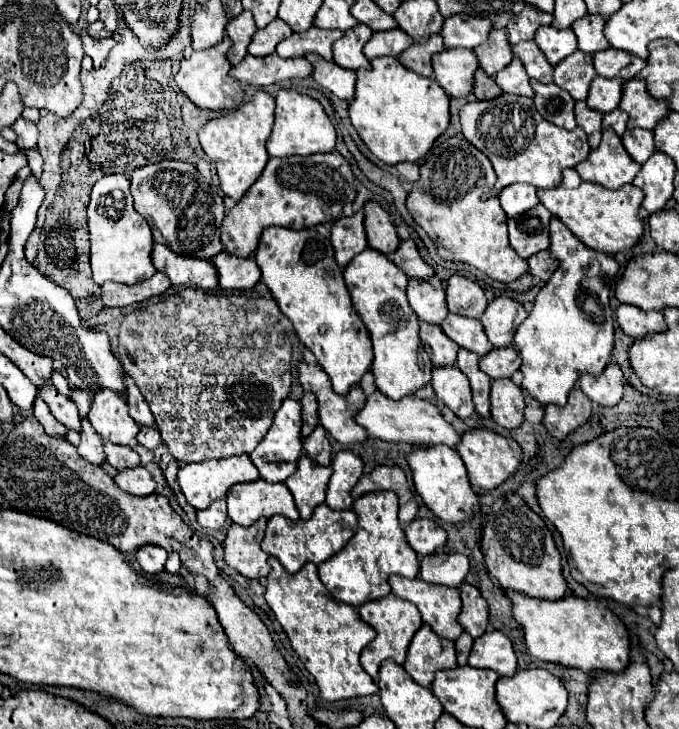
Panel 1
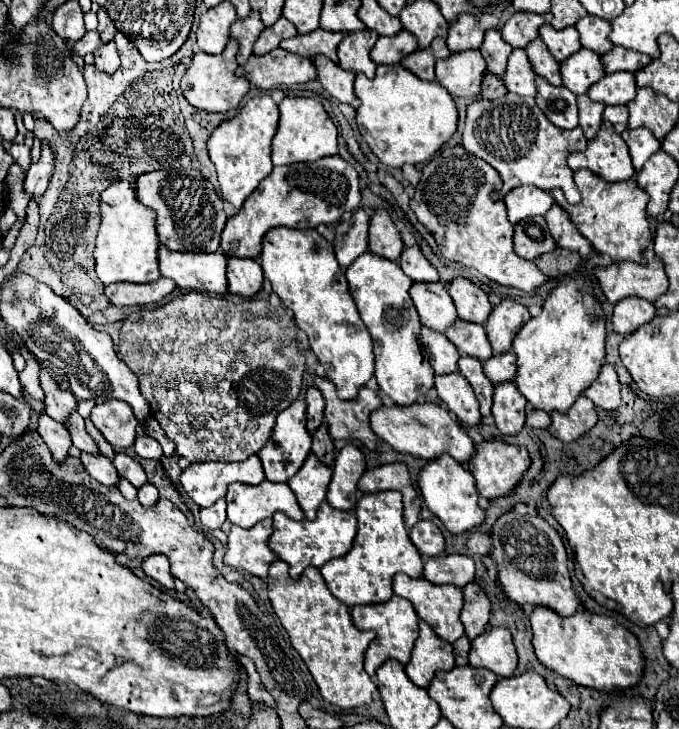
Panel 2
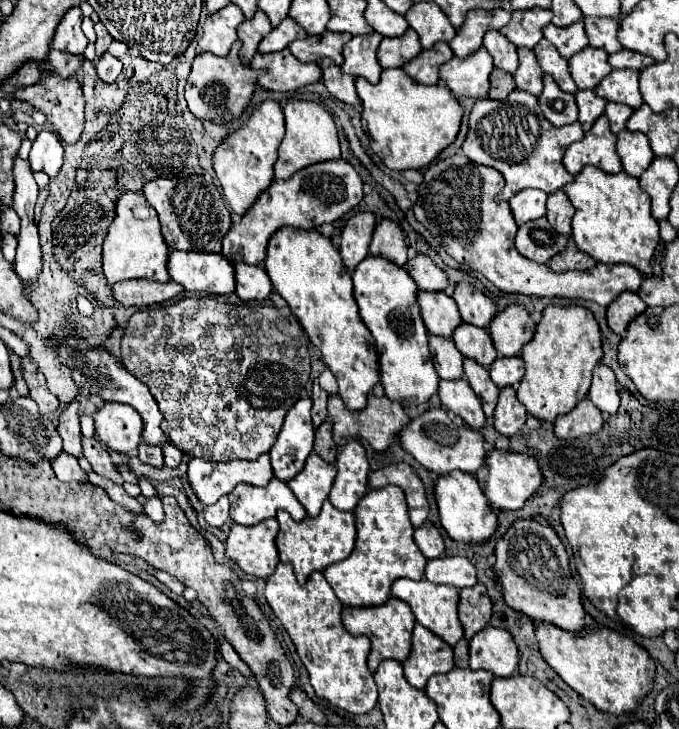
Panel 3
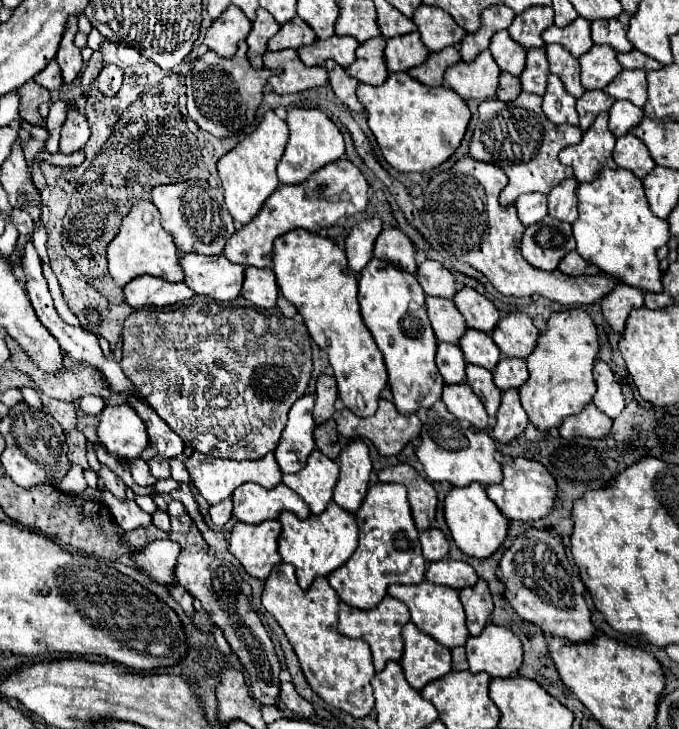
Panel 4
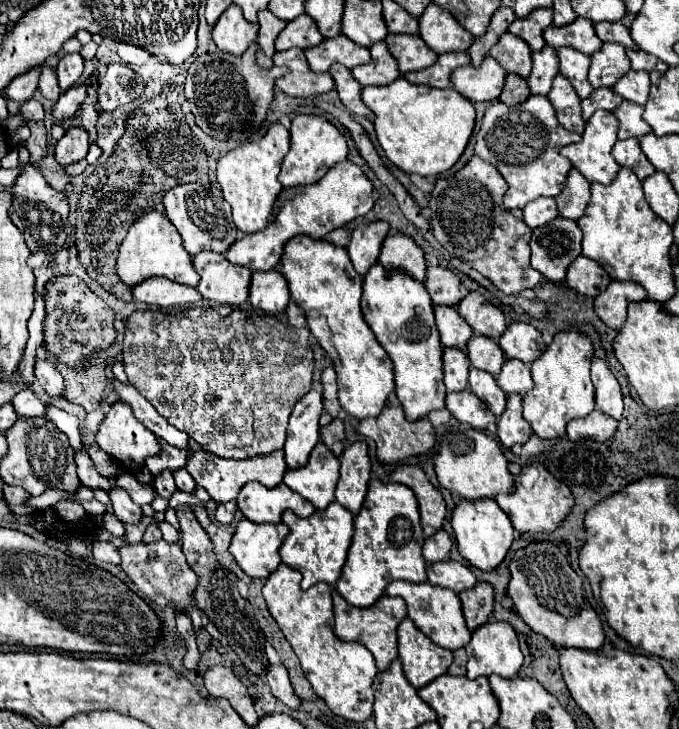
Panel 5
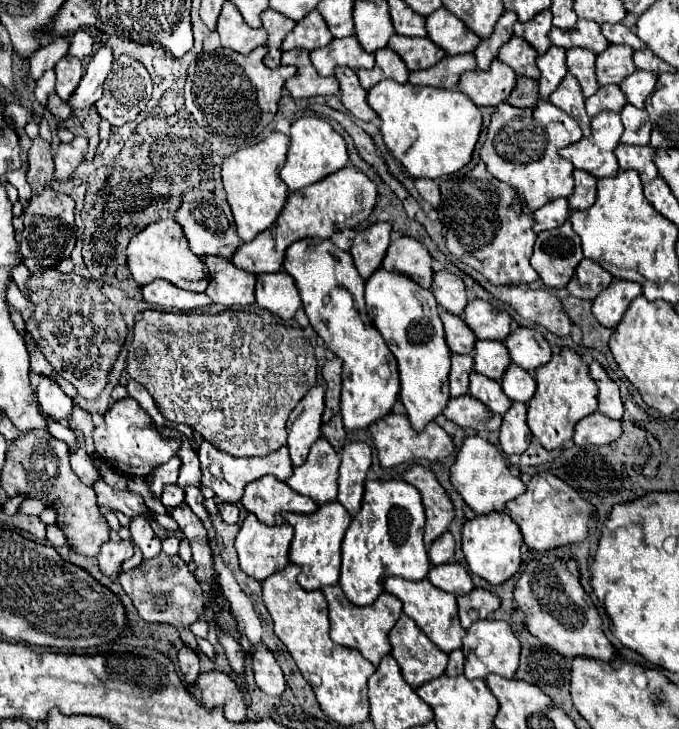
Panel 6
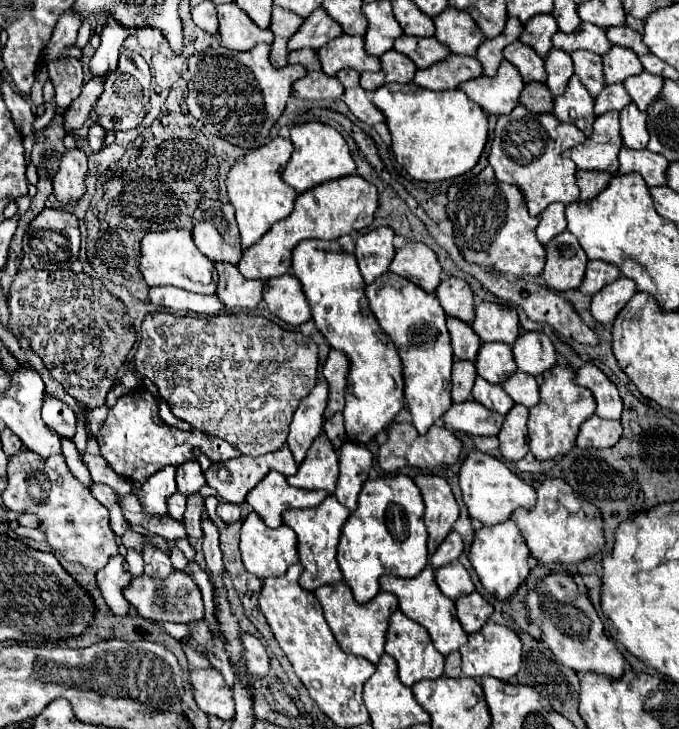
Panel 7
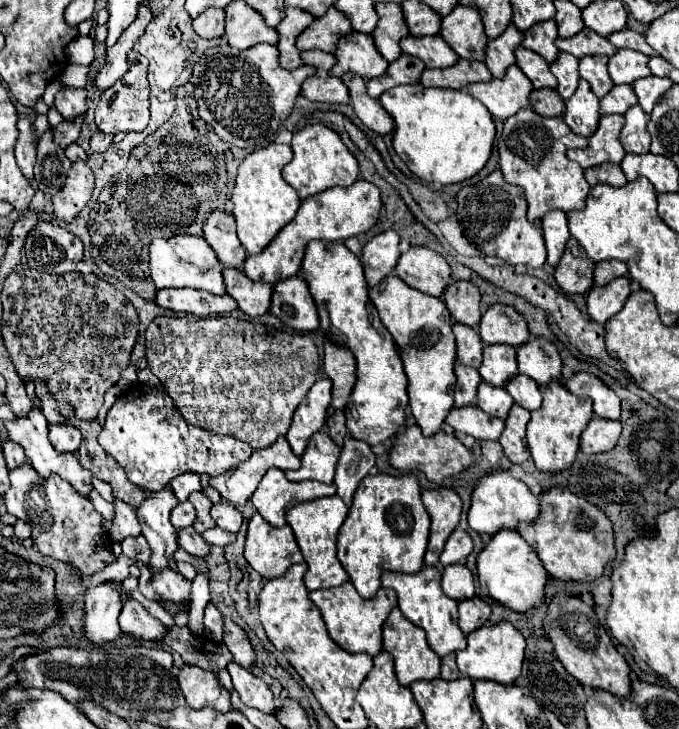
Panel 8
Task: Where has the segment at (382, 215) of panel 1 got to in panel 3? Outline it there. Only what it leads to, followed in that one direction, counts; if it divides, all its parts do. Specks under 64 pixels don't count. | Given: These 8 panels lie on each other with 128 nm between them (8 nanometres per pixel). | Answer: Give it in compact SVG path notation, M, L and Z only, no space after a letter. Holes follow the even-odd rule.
M382 218L372 234L370 242L370 254L372 256L382 256L386 260L392 260L398 266L404 266L408 256L406 256L406 242L404 234L398 224L394 224L388 218Z

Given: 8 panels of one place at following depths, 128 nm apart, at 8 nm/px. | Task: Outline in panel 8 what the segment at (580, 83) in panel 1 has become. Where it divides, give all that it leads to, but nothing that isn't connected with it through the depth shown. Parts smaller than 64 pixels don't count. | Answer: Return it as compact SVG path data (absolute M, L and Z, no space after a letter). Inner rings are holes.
M618 50L608 60L608 72L614 84L632 84L634 80L650 74L648 56L636 50Z

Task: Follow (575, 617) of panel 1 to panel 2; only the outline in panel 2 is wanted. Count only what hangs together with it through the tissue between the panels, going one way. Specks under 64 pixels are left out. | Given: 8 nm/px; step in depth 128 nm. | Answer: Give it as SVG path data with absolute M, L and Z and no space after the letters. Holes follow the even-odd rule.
M534 606L528 618L534 632L532 646L536 658L560 676L606 692L626 690L640 682L644 670L640 644L636 636L614 618L594 614L584 608L572 616L560 616L546 606Z

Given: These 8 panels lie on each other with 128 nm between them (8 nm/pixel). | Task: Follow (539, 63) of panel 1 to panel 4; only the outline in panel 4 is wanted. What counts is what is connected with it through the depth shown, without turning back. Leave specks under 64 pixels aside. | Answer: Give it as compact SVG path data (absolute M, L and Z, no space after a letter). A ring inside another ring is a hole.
M546 44L546 56L550 64L550 72L556 74L566 92L574 98L580 98L584 94L584 88L580 84L580 64L578 58L574 58L568 50L564 50L560 44Z

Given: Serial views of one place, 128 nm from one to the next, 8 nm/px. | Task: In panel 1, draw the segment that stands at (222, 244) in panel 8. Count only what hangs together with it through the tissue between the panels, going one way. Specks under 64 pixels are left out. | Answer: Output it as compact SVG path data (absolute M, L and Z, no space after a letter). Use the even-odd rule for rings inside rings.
M162 160L156 164L140 166L132 170L130 190L134 196L134 208L142 214L150 226L160 232L164 244L180 254L200 260L212 258L222 250L220 242L220 222L224 218L222 196L204 180L194 164L178 160Z

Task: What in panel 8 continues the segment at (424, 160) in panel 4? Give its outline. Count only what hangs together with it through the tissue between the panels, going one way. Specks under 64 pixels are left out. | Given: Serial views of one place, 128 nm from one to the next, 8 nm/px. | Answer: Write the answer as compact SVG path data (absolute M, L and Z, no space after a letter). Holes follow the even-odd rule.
M396 86L380 96L380 104L394 118L392 146L402 162L422 180L454 184L478 174L490 158L494 120L486 106L464 90Z

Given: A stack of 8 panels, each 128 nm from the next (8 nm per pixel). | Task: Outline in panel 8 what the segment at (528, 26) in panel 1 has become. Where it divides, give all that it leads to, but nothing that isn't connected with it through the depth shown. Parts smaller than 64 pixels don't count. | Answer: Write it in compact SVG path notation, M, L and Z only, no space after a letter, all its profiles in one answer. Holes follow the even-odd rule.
M550 18L550 20L544 20L544 22L534 24L532 28L528 28L524 32L522 46L528 48L528 50L538 52L548 64L552 64L556 60L558 52L560 52L554 44L556 38L558 38L558 28L556 28L556 22Z

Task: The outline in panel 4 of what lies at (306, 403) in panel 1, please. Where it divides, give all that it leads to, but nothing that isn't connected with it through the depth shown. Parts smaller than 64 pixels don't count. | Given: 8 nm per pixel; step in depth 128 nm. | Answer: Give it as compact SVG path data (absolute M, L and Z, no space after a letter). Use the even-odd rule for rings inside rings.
M322 374L316 380L316 406L314 406L314 420L316 424L324 424L334 414L334 400L336 400L336 380L332 376Z

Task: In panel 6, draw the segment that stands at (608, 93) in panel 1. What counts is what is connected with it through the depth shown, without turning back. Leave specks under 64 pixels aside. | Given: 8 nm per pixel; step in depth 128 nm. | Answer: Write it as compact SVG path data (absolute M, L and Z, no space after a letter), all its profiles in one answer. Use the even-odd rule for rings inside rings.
M636 70L634 74L630 74L620 84L620 90L624 92L624 96L628 98L630 104L634 104L636 108L644 108L644 100L654 90L656 80L658 80L658 74L644 72L644 70Z

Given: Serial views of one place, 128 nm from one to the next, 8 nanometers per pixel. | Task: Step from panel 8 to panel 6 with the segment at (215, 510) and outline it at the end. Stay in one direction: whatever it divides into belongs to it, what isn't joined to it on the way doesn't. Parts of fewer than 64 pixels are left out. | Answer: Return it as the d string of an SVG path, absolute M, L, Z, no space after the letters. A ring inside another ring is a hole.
M224 502L218 504L218 514L228 524L236 524L238 522L238 506L236 504L224 504Z

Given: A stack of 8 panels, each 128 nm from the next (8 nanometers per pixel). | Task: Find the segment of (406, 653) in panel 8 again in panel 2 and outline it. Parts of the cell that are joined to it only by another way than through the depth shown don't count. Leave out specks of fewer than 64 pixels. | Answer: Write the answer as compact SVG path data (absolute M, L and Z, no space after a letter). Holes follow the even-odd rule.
M420 622L420 636L414 644L412 658L404 668L416 686L428 688L436 670L454 668L454 648L450 642L438 638L426 622Z

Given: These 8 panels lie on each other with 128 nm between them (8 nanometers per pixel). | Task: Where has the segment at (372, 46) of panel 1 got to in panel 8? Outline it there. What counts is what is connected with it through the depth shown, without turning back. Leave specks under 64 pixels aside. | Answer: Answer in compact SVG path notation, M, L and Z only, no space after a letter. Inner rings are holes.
M436 34L436 36L406 36L404 42L400 40L400 48L404 54L420 58L426 68L448 68L452 62L458 60L458 54Z

